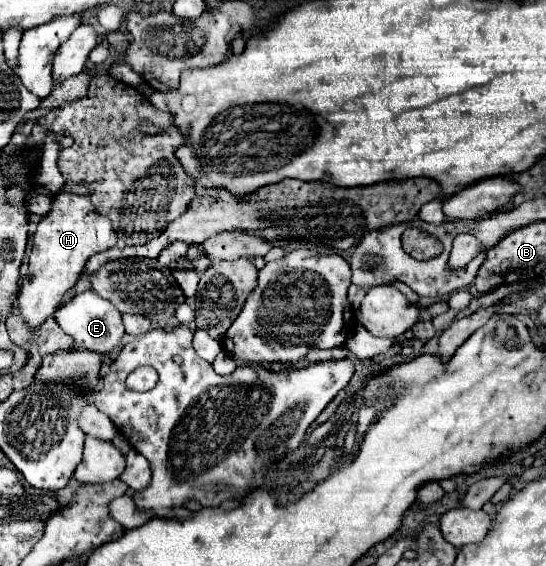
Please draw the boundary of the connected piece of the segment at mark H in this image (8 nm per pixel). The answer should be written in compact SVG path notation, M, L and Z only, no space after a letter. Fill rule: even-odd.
M65 191L57 193L53 197L51 211L39 221L33 235L29 273L17 297L17 309L29 327L37 327L41 321L53 315L73 287L73 281L77 281L87 259L95 253L115 247L115 243L117 233L111 229L111 221L93 209L93 203L87 195L73 195Z

